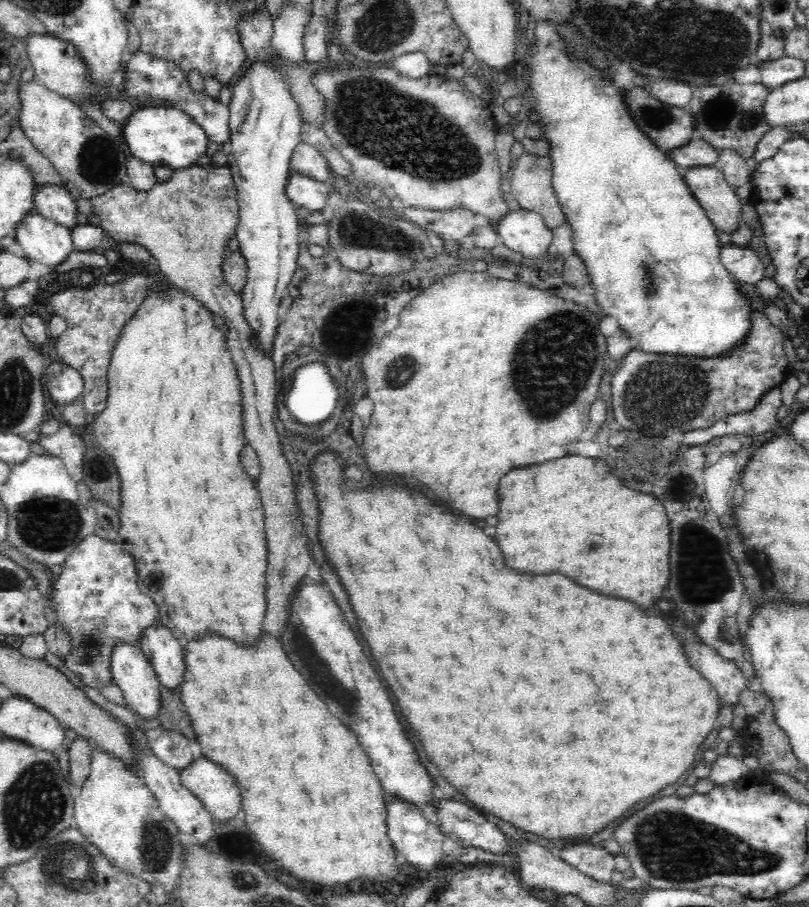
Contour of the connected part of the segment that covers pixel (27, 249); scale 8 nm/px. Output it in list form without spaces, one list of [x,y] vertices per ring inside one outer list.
[[[34,211],[18,222],[14,237],[27,259],[38,260],[50,268],[64,263],[75,250],[70,228]]]

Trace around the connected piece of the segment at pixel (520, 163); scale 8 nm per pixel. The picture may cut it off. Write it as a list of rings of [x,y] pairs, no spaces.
[[[524,152],[514,160],[509,173],[511,193],[522,209],[542,215],[546,226],[555,229],[565,221],[551,185],[550,158]]]

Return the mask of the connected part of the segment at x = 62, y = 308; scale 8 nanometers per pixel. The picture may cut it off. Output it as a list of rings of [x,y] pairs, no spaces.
[[[126,276],[118,284],[98,284],[89,288],[72,288],[60,292],[50,304],[56,314],[66,319],[67,329],[57,338],[55,348],[58,361],[78,369],[84,379],[83,408],[94,418],[102,415],[109,404],[108,366],[112,350],[116,348],[122,330],[136,316],[150,292],[160,290],[160,283],[148,276]]]

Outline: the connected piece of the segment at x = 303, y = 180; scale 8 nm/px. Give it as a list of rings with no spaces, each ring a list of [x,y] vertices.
[[[290,173],[286,193],[294,204],[314,212],[314,210],[322,210],[328,204],[330,194],[334,193],[332,188],[337,188],[337,184],[323,183],[301,174]]]

